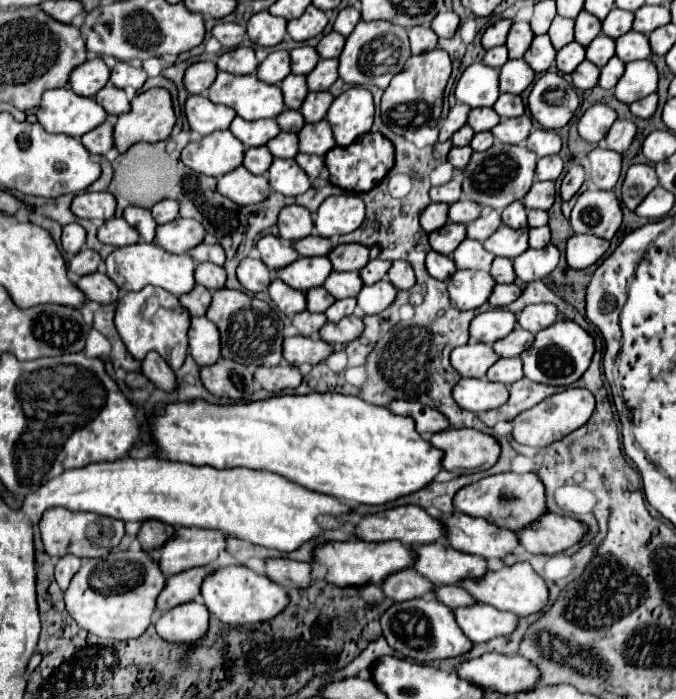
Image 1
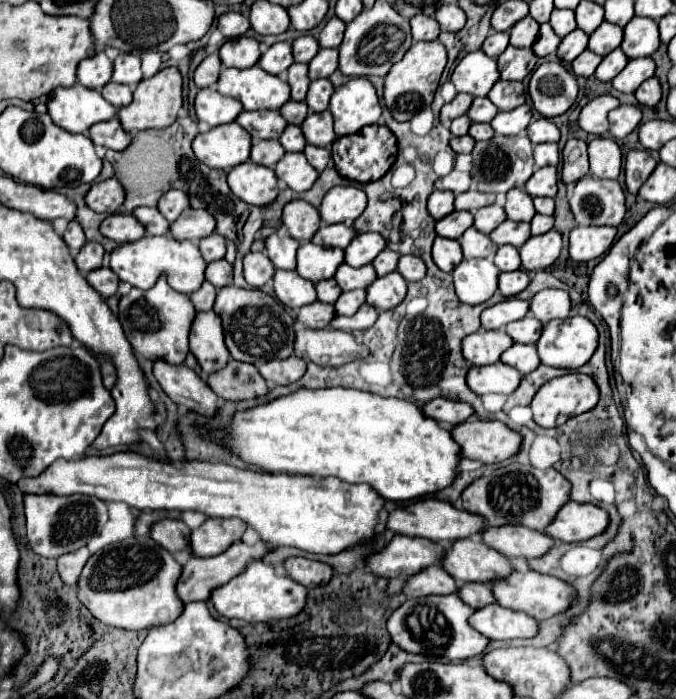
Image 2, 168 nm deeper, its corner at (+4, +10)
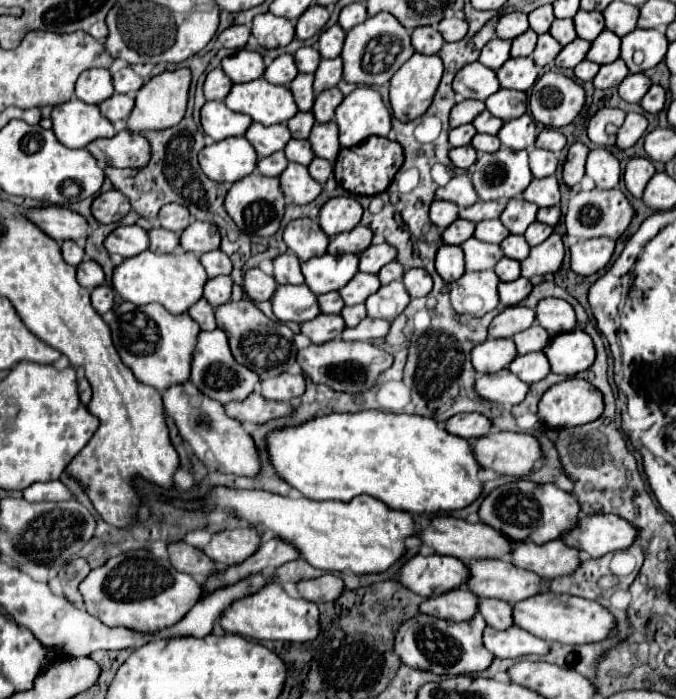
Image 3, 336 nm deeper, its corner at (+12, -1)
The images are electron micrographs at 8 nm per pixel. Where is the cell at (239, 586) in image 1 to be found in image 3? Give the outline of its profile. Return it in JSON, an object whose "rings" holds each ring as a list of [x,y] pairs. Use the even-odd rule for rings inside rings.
{"rings":[[[266,583],[256,595],[246,595],[244,599],[236,599],[224,615],[220,615],[220,625],[228,633],[238,633],[242,637],[258,639],[258,641],[312,641],[316,639],[320,627],[318,627],[318,607],[312,601],[306,599],[294,599],[286,595],[286,591],[278,583]]]}

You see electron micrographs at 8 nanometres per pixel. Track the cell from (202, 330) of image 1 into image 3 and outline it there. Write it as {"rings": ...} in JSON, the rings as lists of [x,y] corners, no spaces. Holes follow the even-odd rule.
{"rings":[[[214,329],[214,331],[202,331],[198,335],[196,347],[194,347],[194,355],[192,355],[192,373],[190,373],[190,381],[210,399],[216,399],[220,403],[228,403],[228,401],[240,401],[246,399],[252,391],[256,391],[258,385],[258,375],[254,371],[250,371],[244,365],[238,365],[230,353],[228,347],[228,339],[226,333],[222,329]]]}

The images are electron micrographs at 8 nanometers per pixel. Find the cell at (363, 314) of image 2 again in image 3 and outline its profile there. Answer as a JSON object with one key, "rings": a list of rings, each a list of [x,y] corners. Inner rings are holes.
{"rings":[[[362,319],[356,327],[346,327],[342,331],[344,341],[370,341],[370,339],[382,339],[388,333],[390,323],[384,319]]]}

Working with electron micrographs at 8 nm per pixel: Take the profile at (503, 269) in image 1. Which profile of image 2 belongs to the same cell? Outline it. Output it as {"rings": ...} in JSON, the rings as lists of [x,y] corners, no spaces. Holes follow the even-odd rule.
{"rings":[[[500,246],[498,252],[496,252],[496,258],[494,258],[496,266],[506,272],[506,270],[518,270],[520,268],[520,254],[514,246]]]}

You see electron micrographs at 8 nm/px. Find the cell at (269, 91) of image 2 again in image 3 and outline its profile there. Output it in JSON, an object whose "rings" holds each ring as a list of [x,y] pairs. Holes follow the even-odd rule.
{"rings":[[[264,77],[234,85],[224,105],[236,113],[250,115],[262,125],[286,123],[298,111],[288,87],[272,85]]]}

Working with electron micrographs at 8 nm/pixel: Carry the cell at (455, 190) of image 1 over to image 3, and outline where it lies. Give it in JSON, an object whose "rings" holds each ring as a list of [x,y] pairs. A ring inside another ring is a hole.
{"rings":[[[456,175],[450,179],[448,185],[436,189],[436,199],[452,201],[458,207],[468,207],[468,205],[474,205],[478,201],[478,195],[476,195],[468,175]]]}

